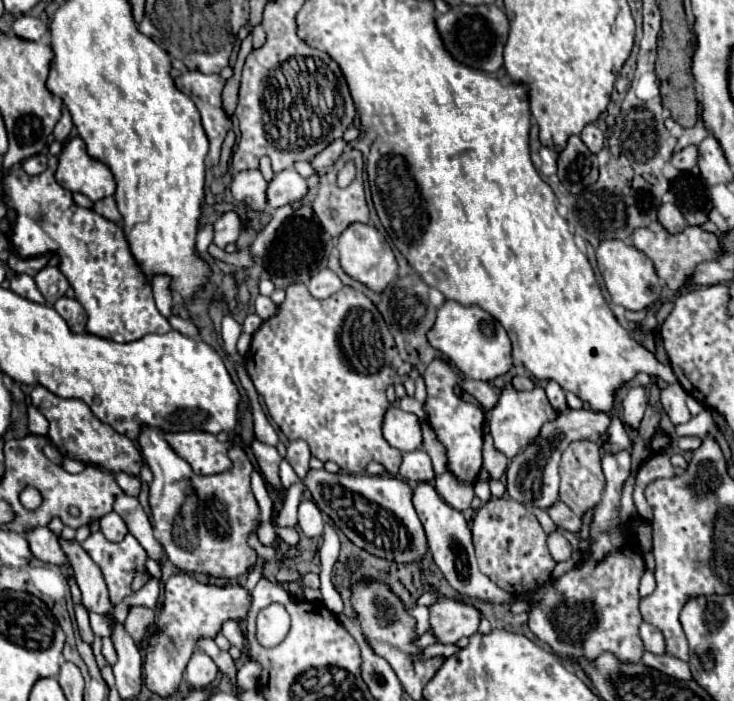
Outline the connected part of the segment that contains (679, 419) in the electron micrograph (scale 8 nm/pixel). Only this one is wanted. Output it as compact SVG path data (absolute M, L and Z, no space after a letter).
M678 382L670 384L670 386L666 386L662 390L660 402L662 402L664 412L672 420L672 424L684 424L684 422L688 422L692 418L688 406L686 406L686 392Z

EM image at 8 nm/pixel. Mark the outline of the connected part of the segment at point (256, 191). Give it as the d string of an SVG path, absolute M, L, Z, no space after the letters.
M260 170L238 172L238 174L234 174L234 180L230 184L232 196L256 212L268 210L266 188L268 188L268 182L260 174Z

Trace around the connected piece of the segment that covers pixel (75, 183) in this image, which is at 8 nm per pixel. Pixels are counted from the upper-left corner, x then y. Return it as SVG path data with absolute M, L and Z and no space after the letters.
M74 138L60 154L60 164L56 170L56 180L62 188L70 192L80 192L92 202L112 196L116 192L116 182L110 168L88 156L82 138Z

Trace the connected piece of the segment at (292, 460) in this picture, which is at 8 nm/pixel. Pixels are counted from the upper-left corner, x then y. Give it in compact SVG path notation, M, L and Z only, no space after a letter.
M304 440L290 442L288 444L288 452L286 452L286 460L294 468L298 478L304 478L306 472L310 470L310 466L308 466L308 462L310 462L310 448L308 448L308 444Z

